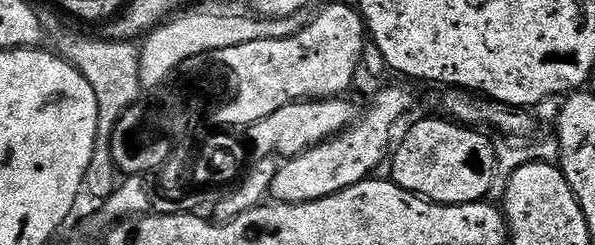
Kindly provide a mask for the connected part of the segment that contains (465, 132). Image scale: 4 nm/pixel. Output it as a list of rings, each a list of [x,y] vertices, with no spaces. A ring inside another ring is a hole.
[[[417,120],[405,132],[401,145],[396,145],[391,156],[393,173],[391,179],[403,190],[411,190],[431,202],[440,204],[466,204],[484,200],[490,194],[493,183],[497,180],[497,148],[488,140],[484,131],[459,124],[455,120]]]

